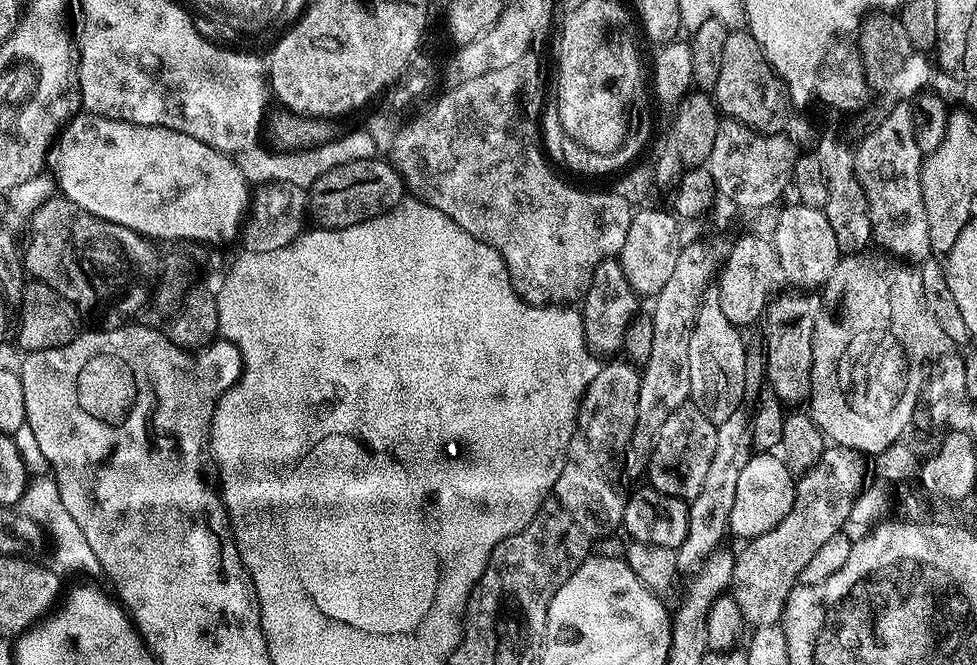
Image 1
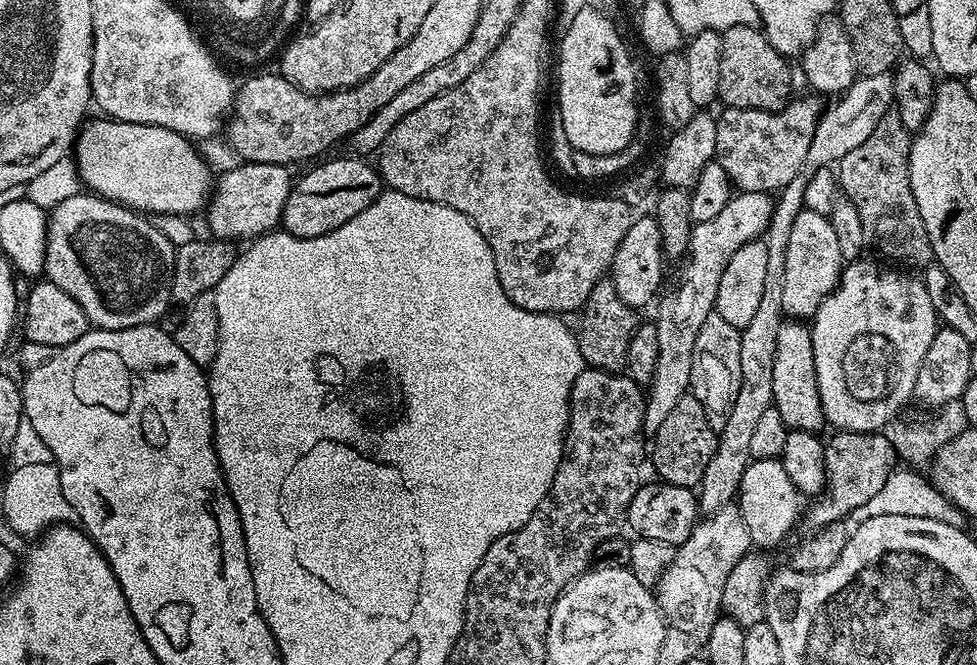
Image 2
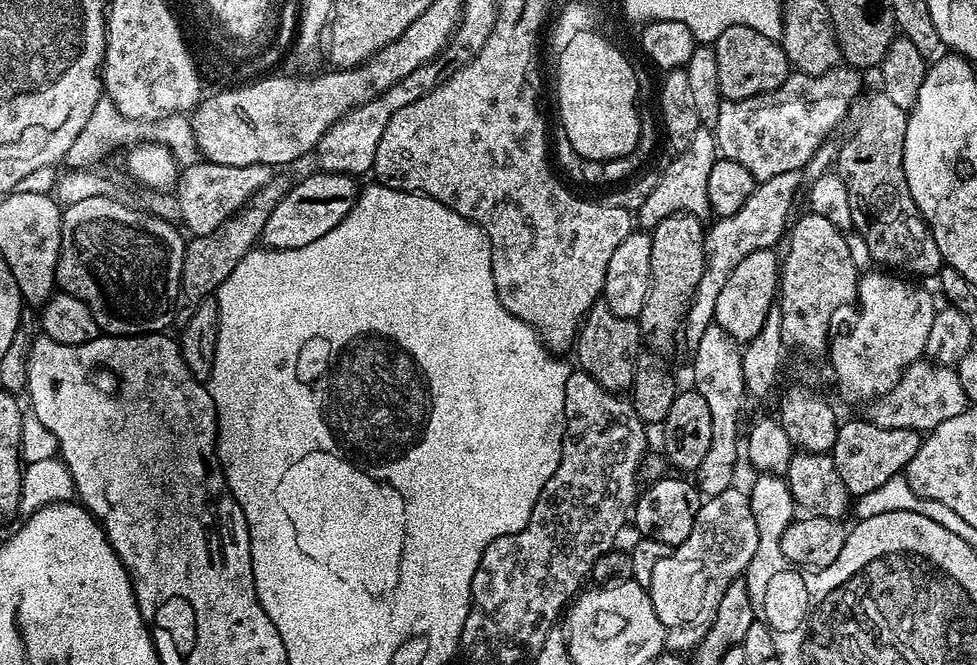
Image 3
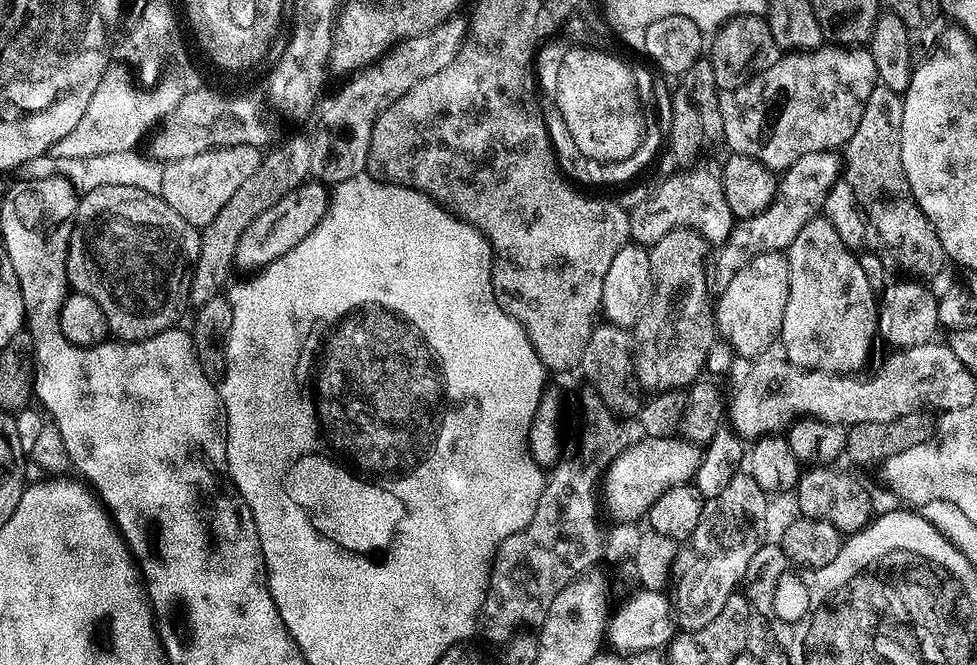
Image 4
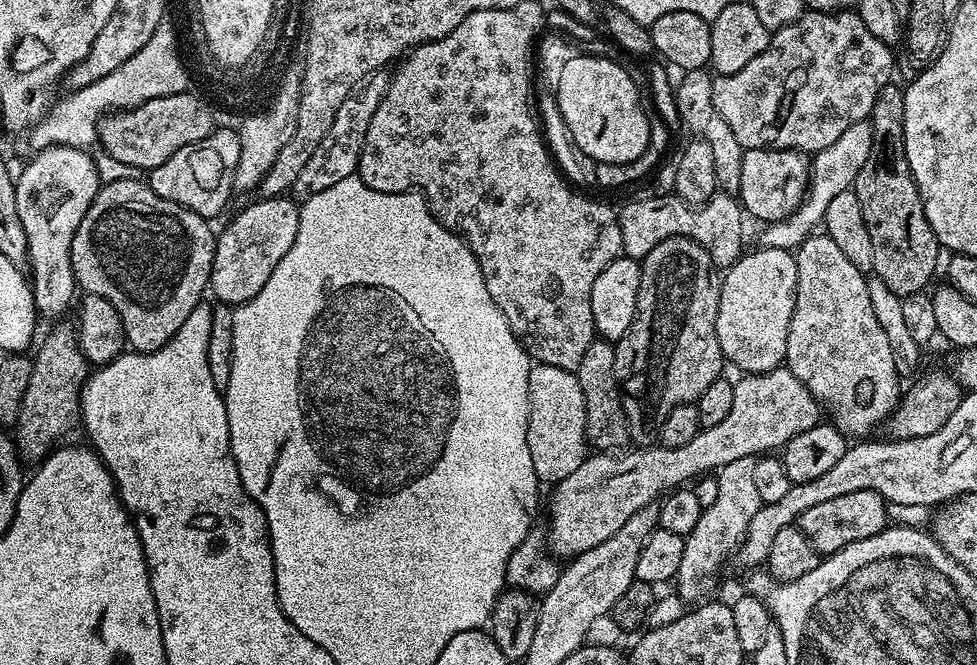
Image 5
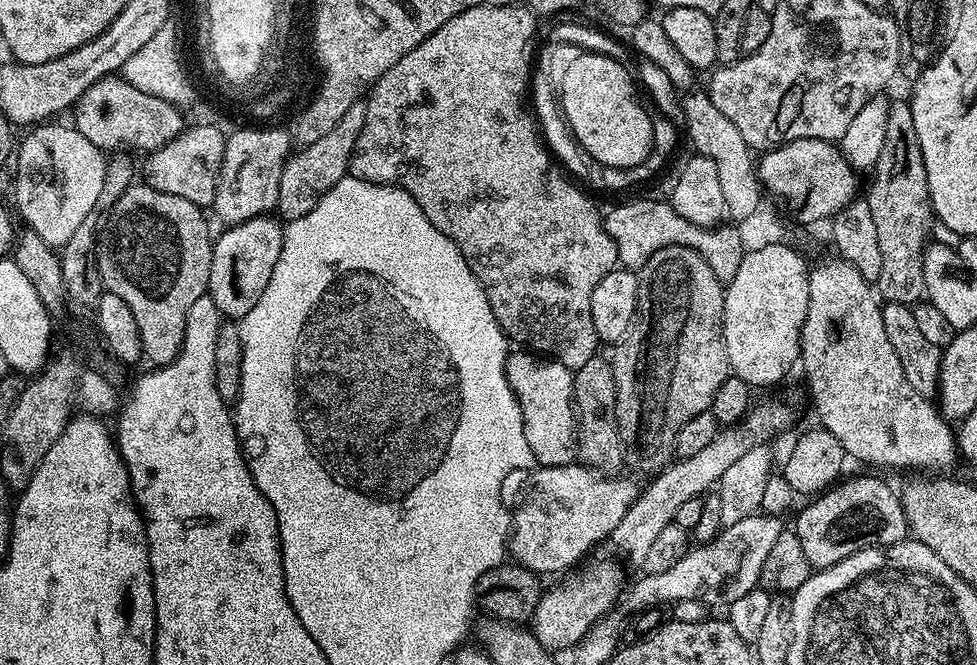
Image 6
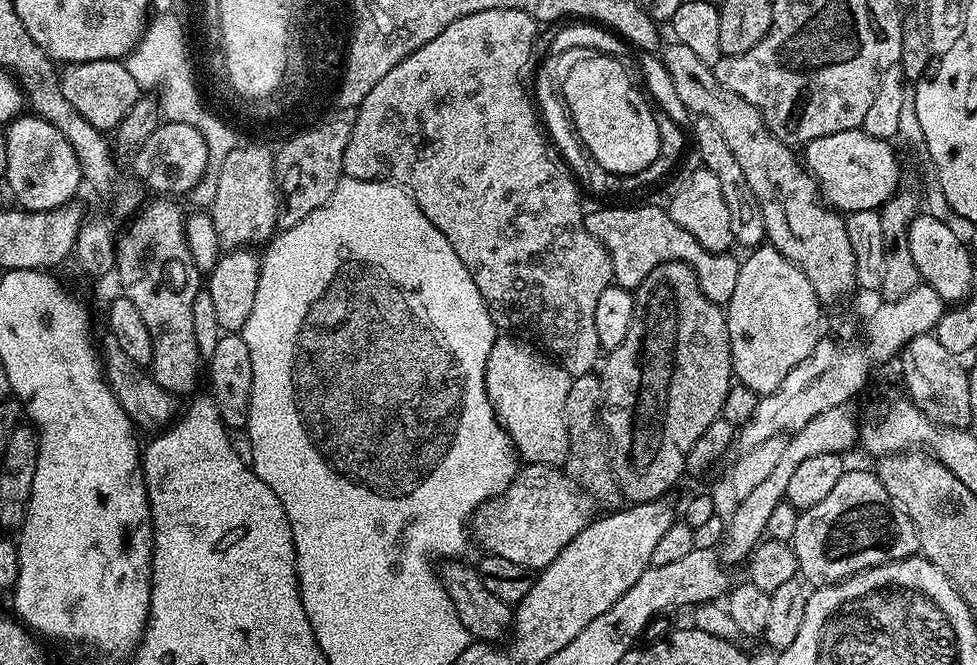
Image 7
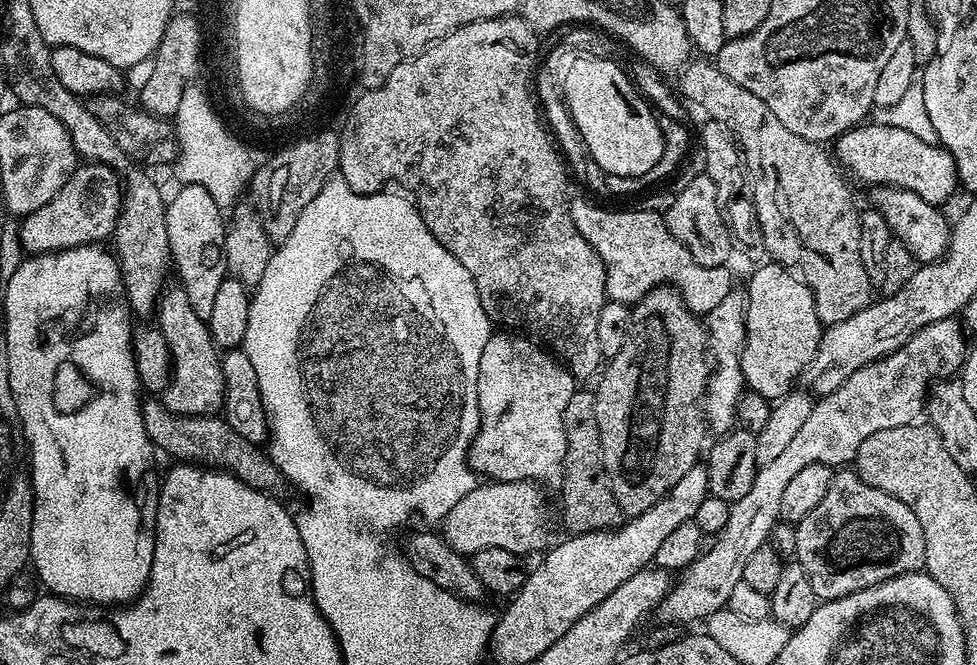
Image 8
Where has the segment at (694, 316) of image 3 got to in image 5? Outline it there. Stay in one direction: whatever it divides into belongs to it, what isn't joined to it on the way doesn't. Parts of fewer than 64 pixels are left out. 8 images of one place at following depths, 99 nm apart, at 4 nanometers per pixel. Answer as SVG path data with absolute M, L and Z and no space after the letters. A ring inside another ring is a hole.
M868 120L858 122L845 130L842 138L834 142L834 146L826 146L815 153L810 160L808 173L808 191L804 194L804 203L800 204L785 220L773 220L765 223L760 232L759 243L765 248L787 248L795 250L807 237L813 235L823 225L826 206L842 190L852 188L858 178L858 170L866 164L866 158L870 156L872 149L872 126Z

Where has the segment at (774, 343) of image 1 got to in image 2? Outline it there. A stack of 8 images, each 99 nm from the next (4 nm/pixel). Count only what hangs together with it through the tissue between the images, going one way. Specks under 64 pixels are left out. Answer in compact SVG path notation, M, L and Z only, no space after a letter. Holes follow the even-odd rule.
M784 322L778 330L777 356L774 358L774 378L773 378L773 405L782 414L782 422L789 428L797 432L819 433L820 427L825 427L824 411L820 401L820 391L818 390L818 378L816 377L816 367L814 366L814 342L812 341L812 329L804 322Z

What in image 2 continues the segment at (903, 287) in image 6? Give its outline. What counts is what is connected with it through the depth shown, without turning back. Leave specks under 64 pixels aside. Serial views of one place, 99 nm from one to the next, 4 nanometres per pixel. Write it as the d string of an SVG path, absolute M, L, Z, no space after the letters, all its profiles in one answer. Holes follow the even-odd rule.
M889 110L874 127L866 142L855 147L854 150L841 158L838 163L838 188L841 193L858 210L858 218L862 218L862 230L865 241L872 244L885 256L885 261L896 266L903 266L908 270L923 270L933 263L930 238L926 234L926 226L922 222L922 214L918 214L918 202L914 202L914 190L910 190L910 150L912 140L902 126L902 118L894 110Z

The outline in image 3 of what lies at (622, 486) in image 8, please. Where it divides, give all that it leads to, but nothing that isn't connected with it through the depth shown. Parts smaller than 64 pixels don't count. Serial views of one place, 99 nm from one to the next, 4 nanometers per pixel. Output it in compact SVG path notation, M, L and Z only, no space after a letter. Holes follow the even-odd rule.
M680 213L664 218L651 229L650 274L652 285L638 317L641 333L646 337L649 349L661 354L675 346L677 337L684 327L684 316L692 305L692 296L704 273L704 233L703 221L694 215Z

